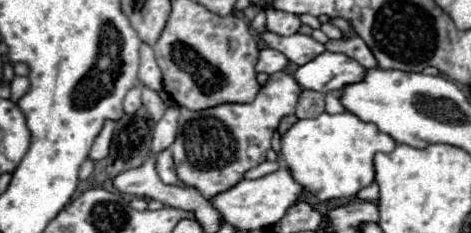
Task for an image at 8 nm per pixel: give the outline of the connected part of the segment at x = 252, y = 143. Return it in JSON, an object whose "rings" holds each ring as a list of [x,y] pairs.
{"rings":[[[275,73],[269,83],[261,87],[255,101],[245,105],[223,103],[205,111],[189,111],[181,107],[179,131],[175,143],[171,145],[175,171],[185,187],[195,187],[205,199],[227,191],[243,179],[243,173],[265,161],[265,153],[271,147],[271,135],[279,121],[295,113],[301,87],[289,73]]]}

